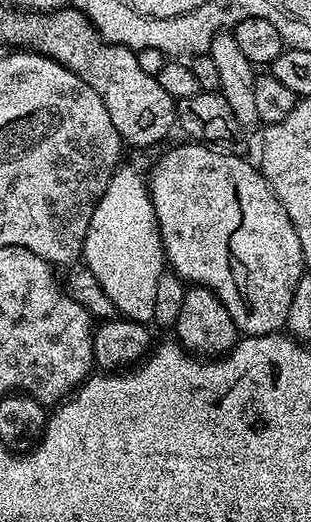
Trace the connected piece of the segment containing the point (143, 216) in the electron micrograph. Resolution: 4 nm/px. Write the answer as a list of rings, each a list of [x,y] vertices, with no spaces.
[[[119,165],[114,171],[108,188],[104,188],[104,196],[100,196],[92,212],[82,258],[121,317],[131,322],[149,323],[154,317],[156,284],[160,284],[160,276],[168,266],[166,249],[162,246],[147,179],[140,171],[126,165]]]

